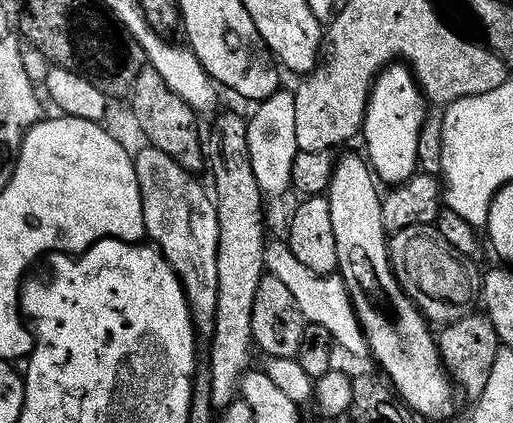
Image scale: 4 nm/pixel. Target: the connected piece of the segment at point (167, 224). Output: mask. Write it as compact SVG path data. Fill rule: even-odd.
M143 146L143 149L133 156L135 162L135 173L137 174L137 186L141 190L141 210L143 211L143 231L146 239L158 248L159 253L169 262L169 266L173 266L173 270L177 274L177 278L181 282L183 292L187 295L187 304L191 308L191 318L197 329L198 335L203 338L210 337L213 326L215 325L215 311L217 310L217 242L219 241L219 219L215 213L215 201L201 185L195 181L196 177L187 169L182 168L173 158L169 158L169 154L165 154L165 150L157 150L150 146Z

